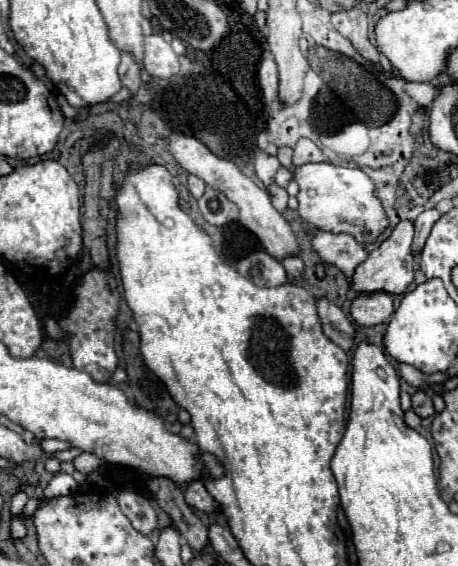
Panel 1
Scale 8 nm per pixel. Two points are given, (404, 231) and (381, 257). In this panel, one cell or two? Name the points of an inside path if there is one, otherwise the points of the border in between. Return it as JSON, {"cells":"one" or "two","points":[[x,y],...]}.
{"cells":"one","points":[[401,250]]}

